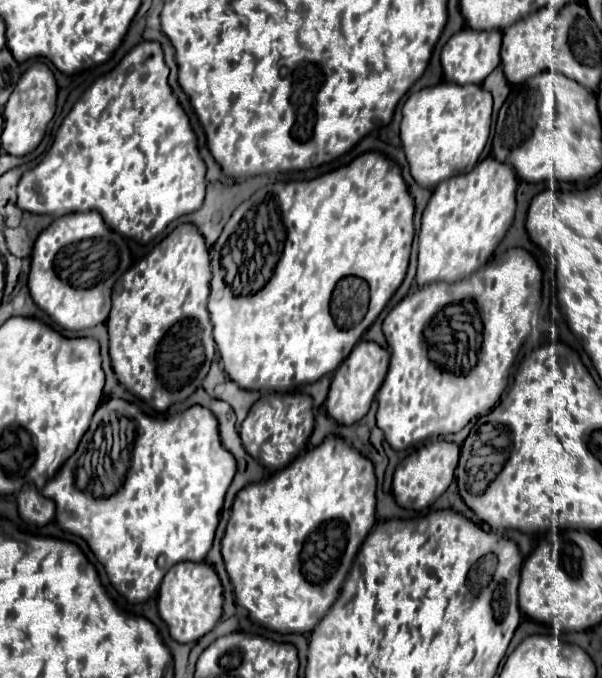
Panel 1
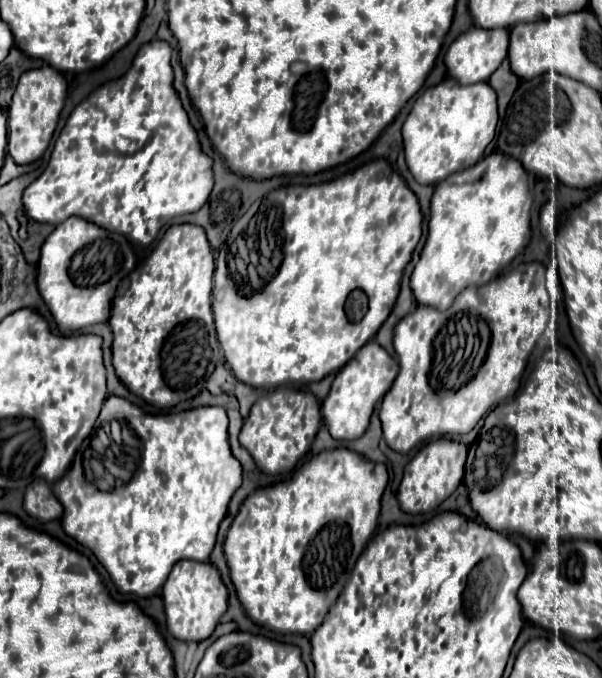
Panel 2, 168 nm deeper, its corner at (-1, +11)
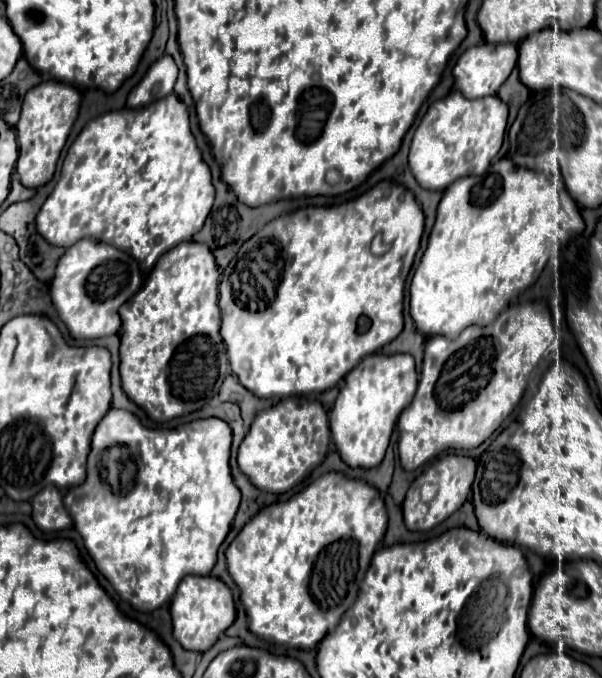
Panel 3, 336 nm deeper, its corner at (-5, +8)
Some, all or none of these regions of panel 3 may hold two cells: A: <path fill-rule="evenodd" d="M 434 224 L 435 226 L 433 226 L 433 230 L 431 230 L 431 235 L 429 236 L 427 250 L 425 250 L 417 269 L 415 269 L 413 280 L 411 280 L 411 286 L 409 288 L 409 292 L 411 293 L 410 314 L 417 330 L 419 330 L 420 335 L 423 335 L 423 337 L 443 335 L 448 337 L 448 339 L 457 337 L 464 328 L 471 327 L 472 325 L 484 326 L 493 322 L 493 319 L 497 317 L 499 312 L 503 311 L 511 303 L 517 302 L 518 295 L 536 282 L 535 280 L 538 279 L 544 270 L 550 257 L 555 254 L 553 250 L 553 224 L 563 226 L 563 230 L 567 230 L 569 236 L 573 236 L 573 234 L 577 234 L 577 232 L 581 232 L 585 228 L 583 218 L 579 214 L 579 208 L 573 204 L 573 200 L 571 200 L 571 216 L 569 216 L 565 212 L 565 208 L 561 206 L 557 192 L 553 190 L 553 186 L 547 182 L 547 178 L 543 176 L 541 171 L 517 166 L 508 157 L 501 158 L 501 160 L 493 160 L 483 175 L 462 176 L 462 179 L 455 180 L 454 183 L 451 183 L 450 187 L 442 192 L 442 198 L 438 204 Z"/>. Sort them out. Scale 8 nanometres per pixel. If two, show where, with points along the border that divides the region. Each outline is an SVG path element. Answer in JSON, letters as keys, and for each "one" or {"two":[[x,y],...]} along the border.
{"A":"one"}

